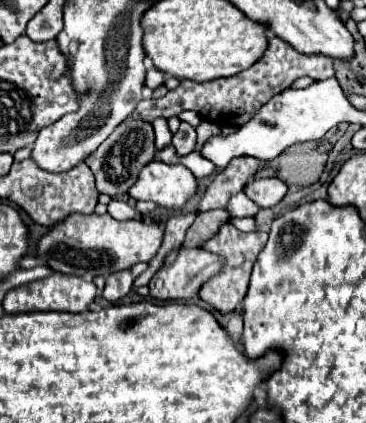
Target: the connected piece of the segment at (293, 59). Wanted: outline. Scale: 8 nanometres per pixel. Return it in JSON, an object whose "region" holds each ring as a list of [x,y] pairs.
{"region":[[[269,37],[269,45],[263,53],[263,57],[249,69],[231,75],[231,77],[221,77],[213,79],[209,83],[195,83],[183,79],[179,87],[171,89],[165,97],[161,99],[147,99],[137,105],[133,115],[137,119],[147,119],[153,121],[157,117],[173,117],[179,115],[181,111],[193,109],[197,111],[203,119],[213,121],[217,125],[245,125],[273,95],[277,95],[281,89],[291,87],[291,83],[303,75],[309,75],[313,79],[329,79],[333,77],[333,61],[329,57],[305,57],[297,53],[287,41],[281,41],[279,37]]]}

